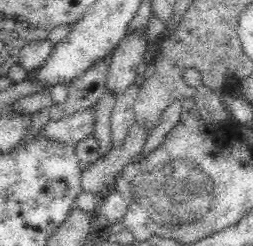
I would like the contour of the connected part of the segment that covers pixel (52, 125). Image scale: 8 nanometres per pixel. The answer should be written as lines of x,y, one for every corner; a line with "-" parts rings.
82,109
59,120
50,120
40,134
60,141
78,143
94,133
94,109

